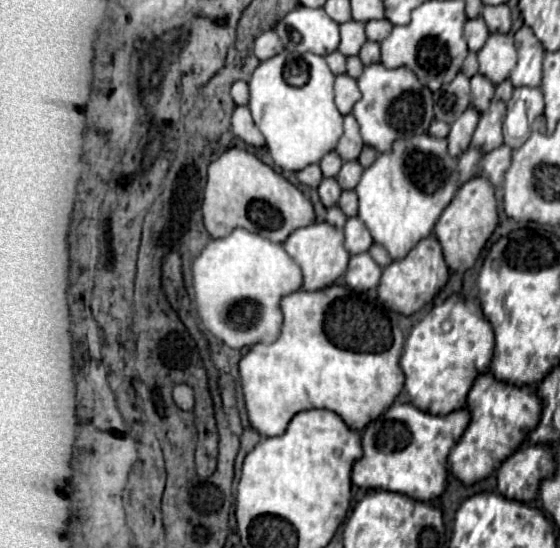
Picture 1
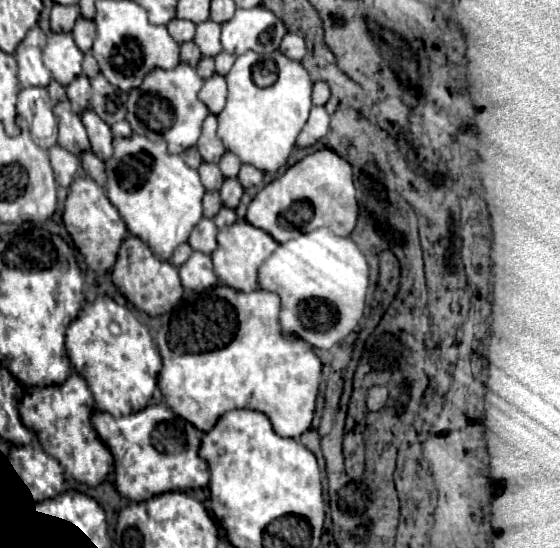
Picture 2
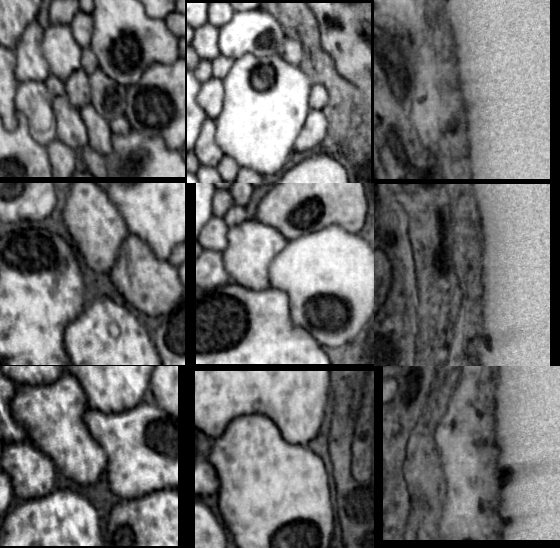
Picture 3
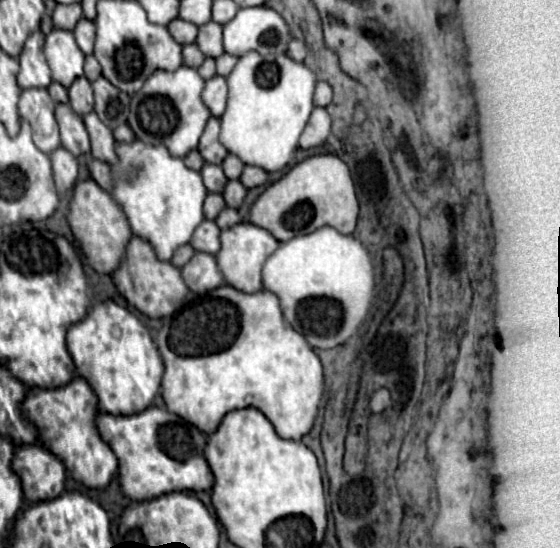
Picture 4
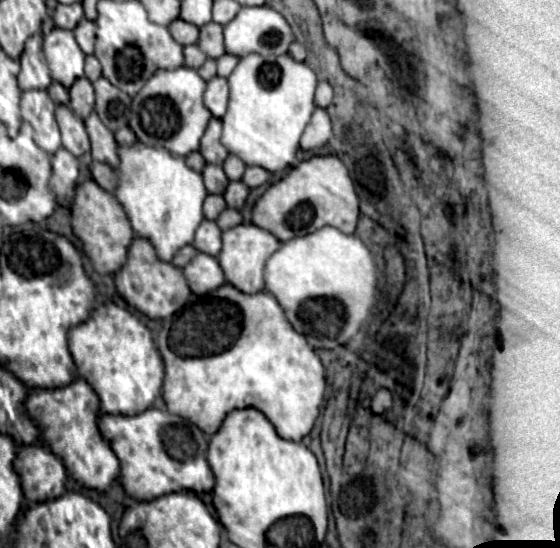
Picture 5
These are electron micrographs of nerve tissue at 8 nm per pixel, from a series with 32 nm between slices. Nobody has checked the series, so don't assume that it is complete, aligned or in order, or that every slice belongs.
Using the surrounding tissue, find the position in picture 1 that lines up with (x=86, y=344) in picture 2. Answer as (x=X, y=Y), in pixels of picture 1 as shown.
(x=473, y=344)

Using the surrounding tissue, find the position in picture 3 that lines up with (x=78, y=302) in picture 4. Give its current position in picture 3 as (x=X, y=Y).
(x=76, y=301)

